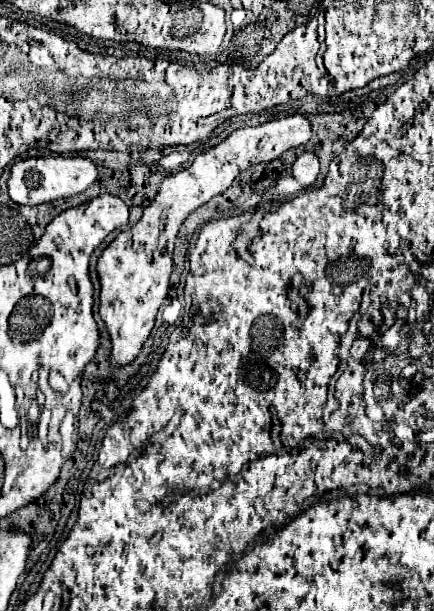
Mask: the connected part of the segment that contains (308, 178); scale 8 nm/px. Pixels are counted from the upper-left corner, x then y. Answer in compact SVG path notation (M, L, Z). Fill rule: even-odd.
M304 153L294 163L294 179L304 187L312 187L318 177L318 157L314 153Z

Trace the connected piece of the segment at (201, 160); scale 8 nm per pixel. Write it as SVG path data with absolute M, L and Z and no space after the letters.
M246 113L236 115L226 123L236 129L228 133L220 145L202 151L188 169L172 175L170 179L164 179L154 203L144 209L140 221L134 227L122 231L98 257L98 275L102 283L100 317L104 319L112 339L112 365L130 363L140 353L154 327L156 313L168 295L174 241L184 219L212 197L224 193L248 167L270 163L284 151L308 143L312 137L310 121L300 113L272 119L266 119L266 113Z

